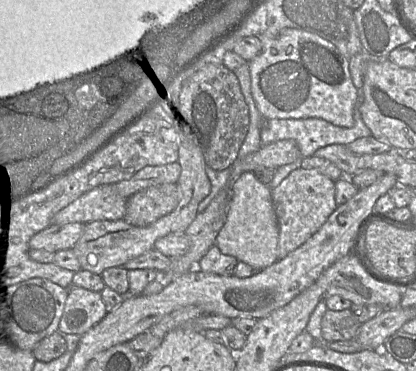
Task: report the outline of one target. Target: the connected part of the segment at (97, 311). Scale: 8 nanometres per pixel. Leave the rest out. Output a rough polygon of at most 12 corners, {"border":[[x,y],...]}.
{"border":[[71,286],[61,334],[83,335],[107,314],[100,292]]}

